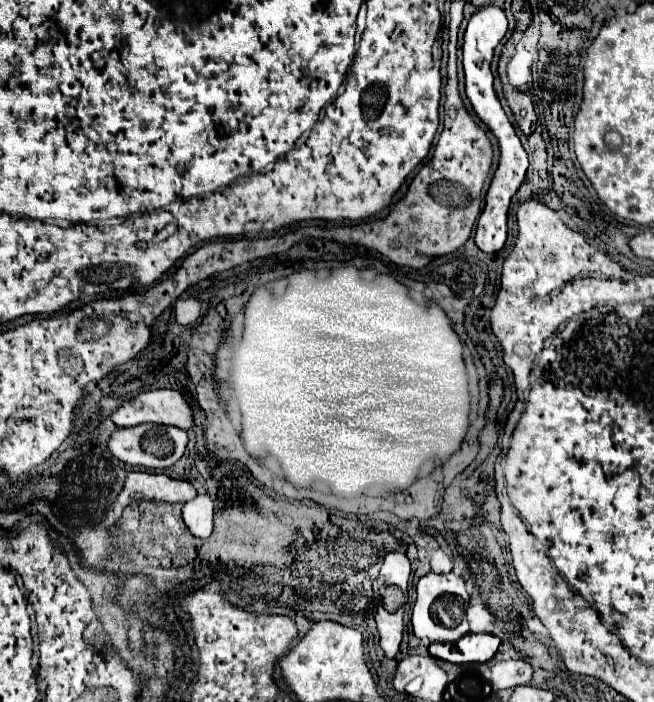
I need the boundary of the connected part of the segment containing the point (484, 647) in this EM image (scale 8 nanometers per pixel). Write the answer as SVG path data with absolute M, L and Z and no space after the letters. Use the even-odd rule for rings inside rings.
M465 634L465 638L449 644L435 642L429 644L429 654L439 660L447 660L453 664L465 662L487 662L495 656L499 648L499 638L493 634Z

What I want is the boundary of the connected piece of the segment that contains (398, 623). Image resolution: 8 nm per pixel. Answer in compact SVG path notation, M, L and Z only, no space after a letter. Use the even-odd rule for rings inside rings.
M375 618L375 622L381 636L381 648L385 650L387 658L393 658L399 652L399 644L403 638L403 618Z

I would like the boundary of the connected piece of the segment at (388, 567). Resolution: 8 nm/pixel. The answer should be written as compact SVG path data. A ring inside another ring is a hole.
M391 552L385 556L381 572L377 582L381 586L399 586L403 592L407 590L407 582L409 582L409 574L411 574L411 564L409 558L405 554L399 552Z

